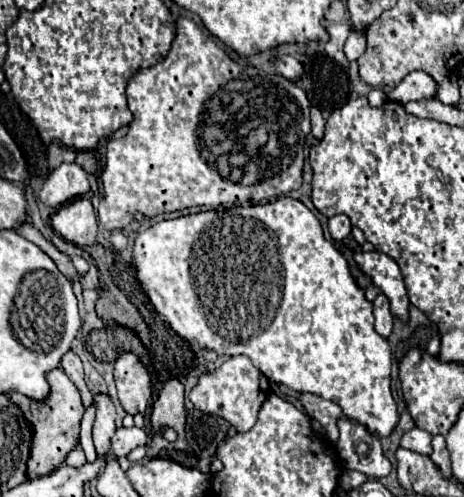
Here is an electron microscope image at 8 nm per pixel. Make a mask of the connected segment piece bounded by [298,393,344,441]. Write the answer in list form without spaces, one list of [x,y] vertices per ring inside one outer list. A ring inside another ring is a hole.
[[[300,393],[298,401],[306,409],[306,413],[310,417],[314,417],[328,431],[328,439],[330,441],[336,441],[338,439],[336,417],[342,417],[344,415],[342,409],[334,401],[326,401],[326,399],[322,399],[318,395],[312,395],[312,393]]]

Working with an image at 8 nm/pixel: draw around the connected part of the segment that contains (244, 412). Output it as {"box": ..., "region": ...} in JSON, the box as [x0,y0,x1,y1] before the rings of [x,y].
{"box":[190,357,270,433],"region":[[[230,357],[220,369],[204,373],[204,377],[198,379],[198,385],[190,393],[190,401],[194,403],[196,409],[220,415],[230,425],[234,425],[238,433],[244,433],[250,431],[252,425],[256,423],[262,401],[268,395],[270,395],[268,379],[252,365],[252,361],[248,357]]]}

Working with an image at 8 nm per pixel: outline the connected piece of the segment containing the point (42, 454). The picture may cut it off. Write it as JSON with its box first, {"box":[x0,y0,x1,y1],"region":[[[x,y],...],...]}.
{"box":[10,367,84,481],"region":[[[60,367],[54,369],[52,373],[48,373],[48,383],[50,383],[52,393],[50,393],[48,401],[42,401],[42,403],[32,401],[20,393],[10,395],[10,401],[22,409],[24,419],[28,421],[28,425],[32,429],[30,457],[26,461],[26,475],[30,481],[50,475],[54,469],[58,469],[66,461],[66,455],[80,441],[80,419],[84,415],[84,405],[82,405],[76,385],[66,377],[66,373]]]}

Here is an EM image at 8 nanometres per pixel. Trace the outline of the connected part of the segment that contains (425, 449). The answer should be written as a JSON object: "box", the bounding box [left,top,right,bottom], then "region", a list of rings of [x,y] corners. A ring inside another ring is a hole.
{"box":[404,427,432,455],"region":[[[414,427],[410,431],[406,431],[404,435],[404,449],[410,449],[410,451],[416,451],[416,453],[424,453],[424,455],[430,455],[432,453],[432,435],[420,427]]]}

